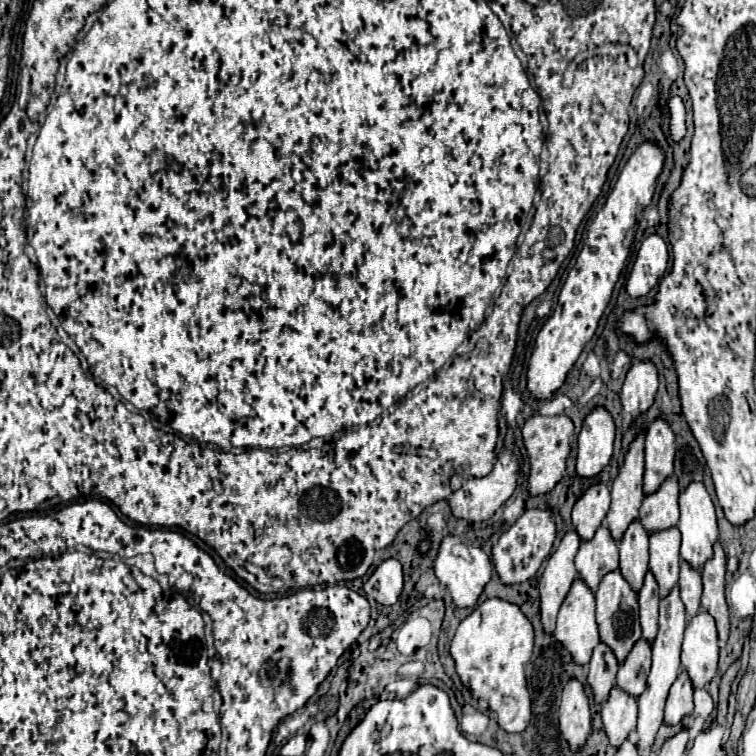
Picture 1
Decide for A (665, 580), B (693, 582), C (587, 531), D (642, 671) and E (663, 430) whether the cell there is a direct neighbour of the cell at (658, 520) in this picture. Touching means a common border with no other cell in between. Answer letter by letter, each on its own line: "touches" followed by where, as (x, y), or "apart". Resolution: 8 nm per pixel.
A: touches (662, 529)
B: apart
C: apart
D: apart
E: touches (660, 485)

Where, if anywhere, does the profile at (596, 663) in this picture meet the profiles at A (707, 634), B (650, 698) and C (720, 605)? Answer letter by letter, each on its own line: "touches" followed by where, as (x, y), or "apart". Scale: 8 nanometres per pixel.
A: apart
B: apart
C: apart

